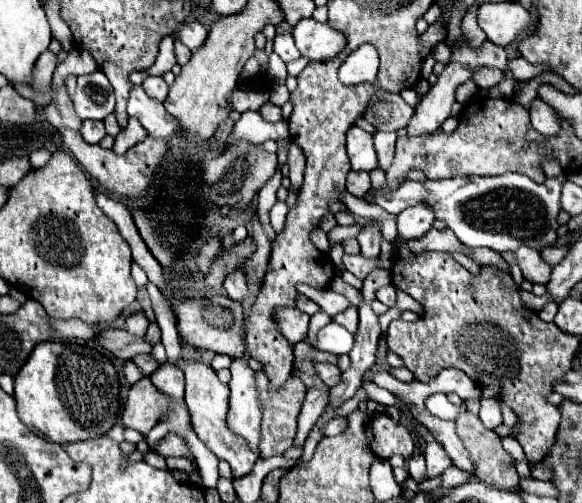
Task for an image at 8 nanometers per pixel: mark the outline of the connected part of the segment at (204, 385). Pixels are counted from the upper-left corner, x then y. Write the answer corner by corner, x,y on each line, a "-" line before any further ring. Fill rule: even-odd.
178,359
176,365
184,371
184,379
186,379
186,405
188,405
188,413
190,413
190,423
194,433
204,441
204,445
218,457
230,463
232,467
232,475
244,477
246,473
252,471
258,455
250,453
250,447
246,445
246,441
242,441
240,437
234,437
230,433
230,429
226,429
226,409
228,409
228,385
224,385
216,371
202,363
202,361
186,361
186,359

